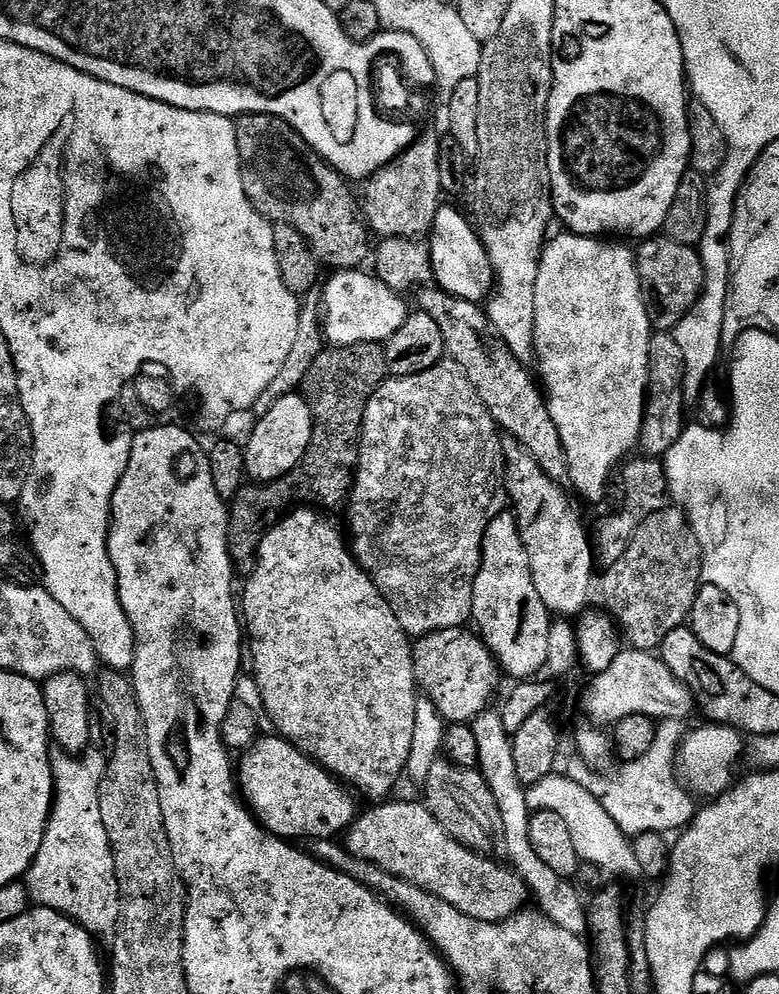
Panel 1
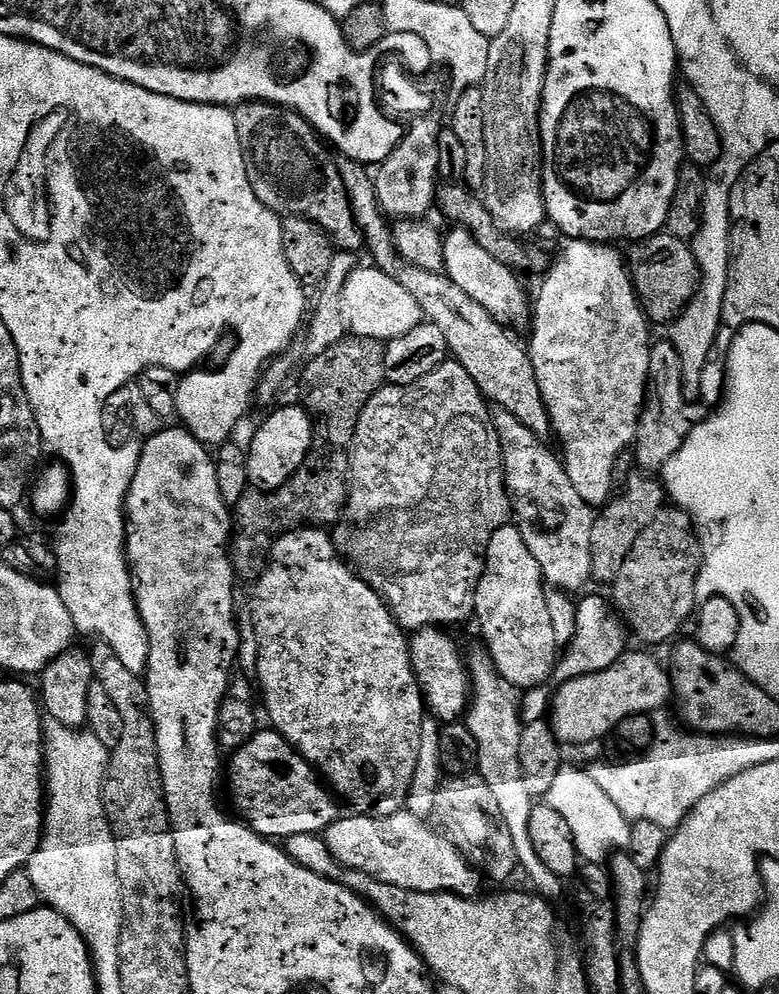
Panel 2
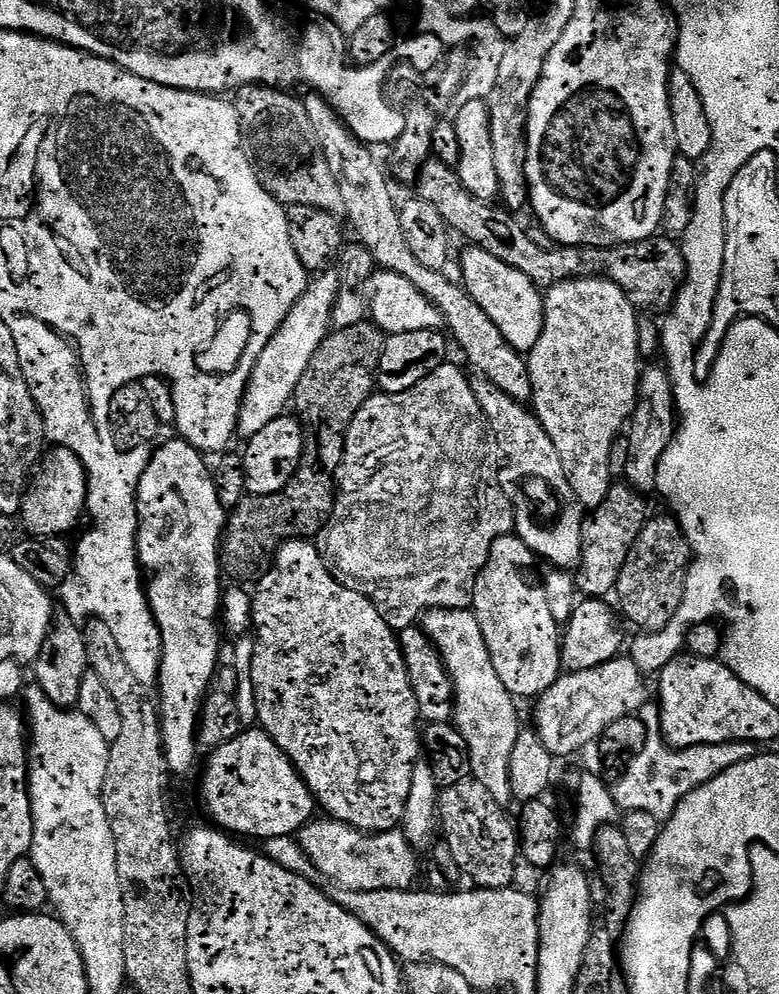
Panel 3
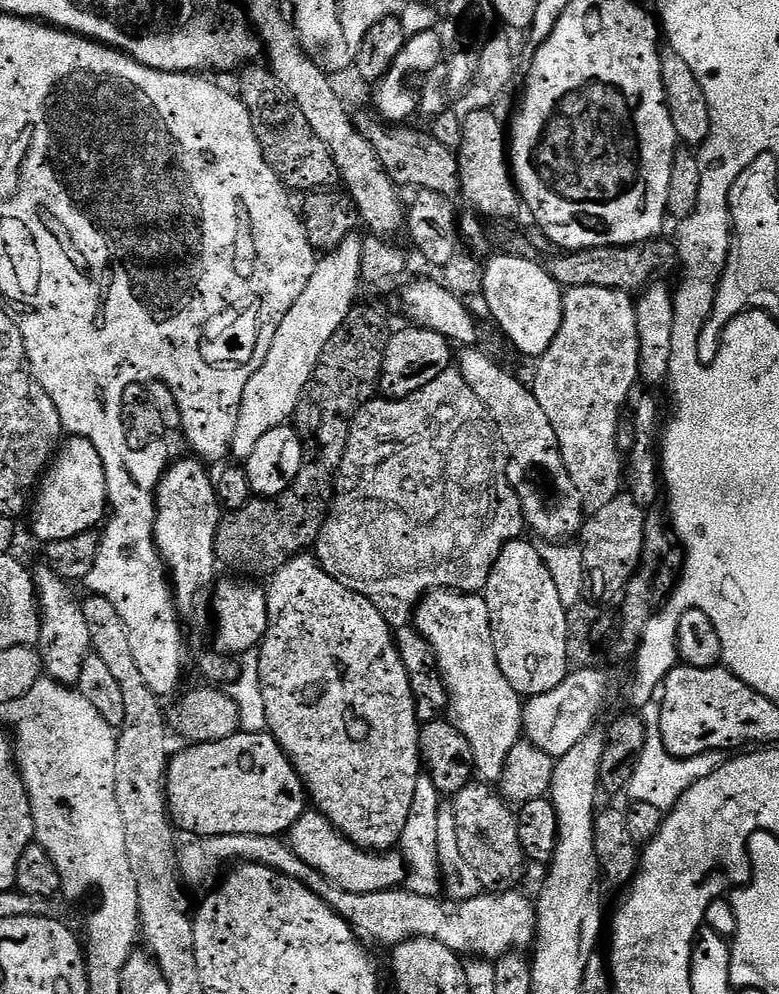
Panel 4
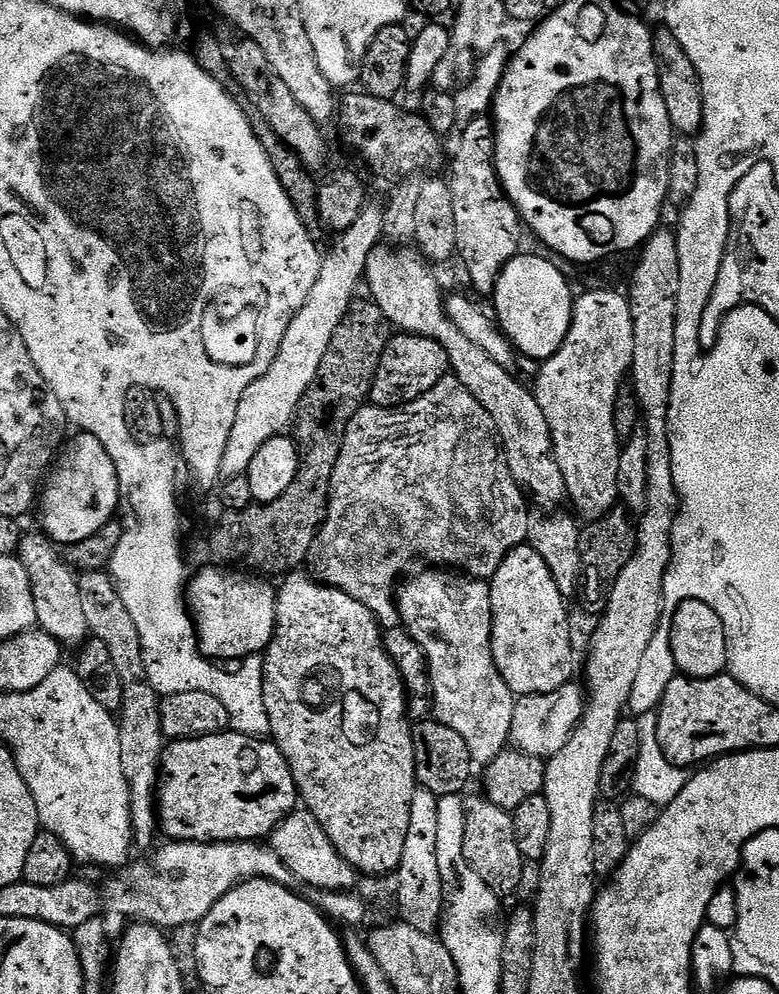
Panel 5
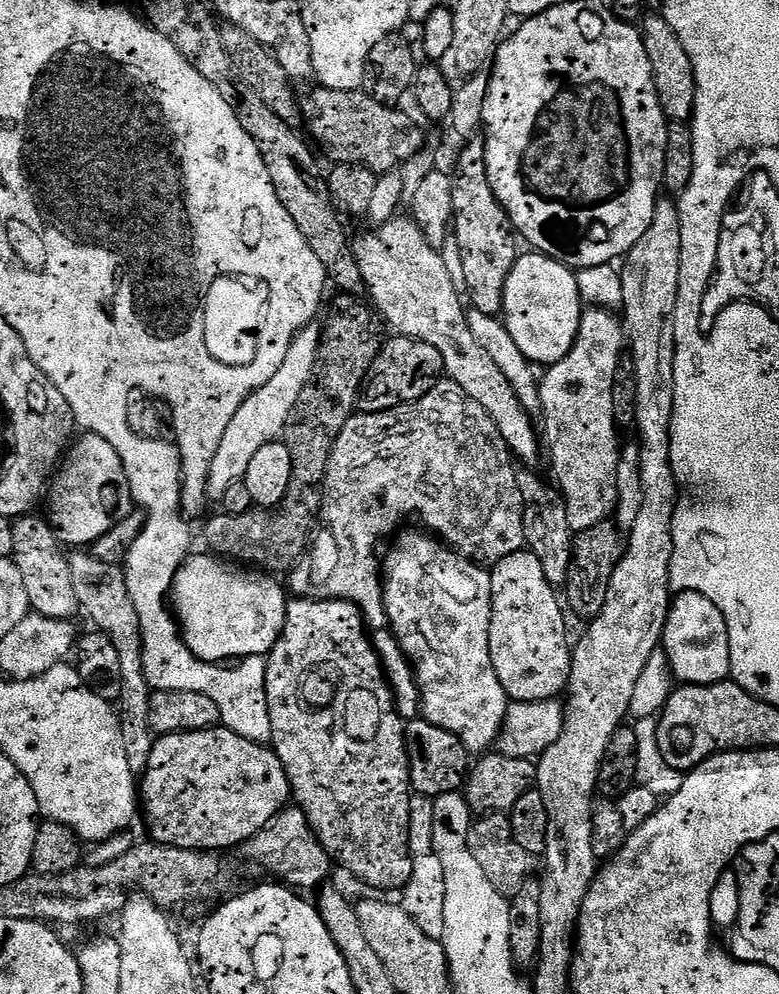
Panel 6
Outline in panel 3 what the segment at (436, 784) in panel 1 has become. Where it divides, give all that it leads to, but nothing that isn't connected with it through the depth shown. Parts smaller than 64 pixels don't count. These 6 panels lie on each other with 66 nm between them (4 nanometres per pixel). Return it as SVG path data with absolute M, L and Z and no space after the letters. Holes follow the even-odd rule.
M474 779L463 780L458 782L458 786L450 786L449 788L443 789L440 793L440 815L438 817L439 827L442 829L442 836L448 839L448 848L452 851L452 857L450 857L451 863L457 864L460 868L461 873L465 877L469 876L473 881L471 882L475 887L478 888L510 888L517 883L516 881L516 863L521 863L522 857L520 855L520 838L518 835L517 825L507 816L505 805L497 802L494 798L494 794L490 794L490 790L486 790L486 786L482 786L482 782L478 782Z

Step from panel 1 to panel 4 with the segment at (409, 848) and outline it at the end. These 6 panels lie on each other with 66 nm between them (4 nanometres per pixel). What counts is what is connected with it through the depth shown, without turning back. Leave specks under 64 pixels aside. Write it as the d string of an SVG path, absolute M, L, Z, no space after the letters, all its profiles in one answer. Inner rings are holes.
M305 810L302 818L294 822L294 826L286 833L287 843L306 864L334 882L342 890L350 890L354 894L370 894L371 892L390 892L399 889L406 880L404 857L399 851L389 850L383 854L366 852L347 840L339 830L334 828L324 815L315 810Z

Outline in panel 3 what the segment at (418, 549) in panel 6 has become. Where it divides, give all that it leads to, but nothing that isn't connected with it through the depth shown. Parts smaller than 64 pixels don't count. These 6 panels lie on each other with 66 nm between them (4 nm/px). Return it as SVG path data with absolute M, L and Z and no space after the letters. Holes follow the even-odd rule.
M434 608L431 612L424 613L422 629L436 645L440 656L452 679L455 691L454 723L456 728L466 738L466 746L470 750L470 766L472 767L471 779L482 782L498 803L508 806L513 803L512 790L512 755L514 742L518 742L518 734L522 731L520 716L516 713L517 701L502 686L502 678L494 671L494 662L490 662L490 650L486 650L486 638L482 636L482 626L475 612L467 608Z

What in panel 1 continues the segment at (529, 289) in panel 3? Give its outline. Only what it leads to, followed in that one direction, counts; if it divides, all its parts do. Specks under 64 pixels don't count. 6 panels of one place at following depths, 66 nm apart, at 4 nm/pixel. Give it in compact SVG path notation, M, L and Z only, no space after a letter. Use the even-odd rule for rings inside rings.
M442 206L434 218L430 229L434 280L441 292L446 292L457 300L480 302L494 288L492 263L473 221L465 213L464 216L456 208Z

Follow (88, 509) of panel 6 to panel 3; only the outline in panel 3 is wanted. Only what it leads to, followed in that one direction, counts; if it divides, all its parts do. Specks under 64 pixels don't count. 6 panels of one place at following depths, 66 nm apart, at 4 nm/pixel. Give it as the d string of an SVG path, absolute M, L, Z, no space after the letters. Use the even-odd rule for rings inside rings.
M56 446L41 459L38 471L31 477L18 516L23 531L25 528L28 531L25 533L33 537L64 536L79 522L80 516L82 520L87 507L88 472L84 464L69 448Z

